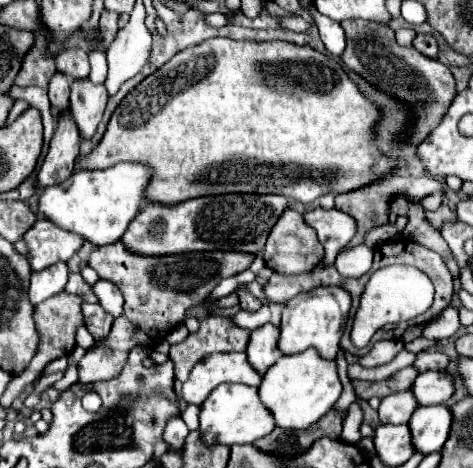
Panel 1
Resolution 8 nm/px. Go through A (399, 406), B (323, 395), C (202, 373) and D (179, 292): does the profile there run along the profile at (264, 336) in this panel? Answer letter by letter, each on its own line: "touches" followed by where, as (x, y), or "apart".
A: apart
B: touches (273, 364)
C: touches (251, 364)
D: apart

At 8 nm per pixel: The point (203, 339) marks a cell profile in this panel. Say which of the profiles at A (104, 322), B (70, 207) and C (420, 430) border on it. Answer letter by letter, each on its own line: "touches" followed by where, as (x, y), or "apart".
A: apart
B: apart
C: apart

